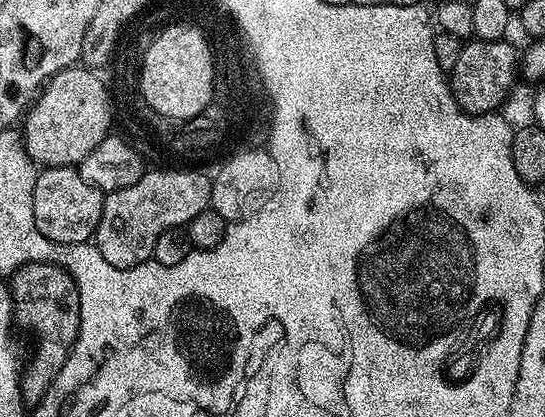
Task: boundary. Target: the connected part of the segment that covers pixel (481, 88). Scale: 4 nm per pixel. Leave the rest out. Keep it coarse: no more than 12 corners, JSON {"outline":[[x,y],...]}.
{"outline":[[467,42],[448,72],[459,107],[489,115],[509,97],[520,51]]}

